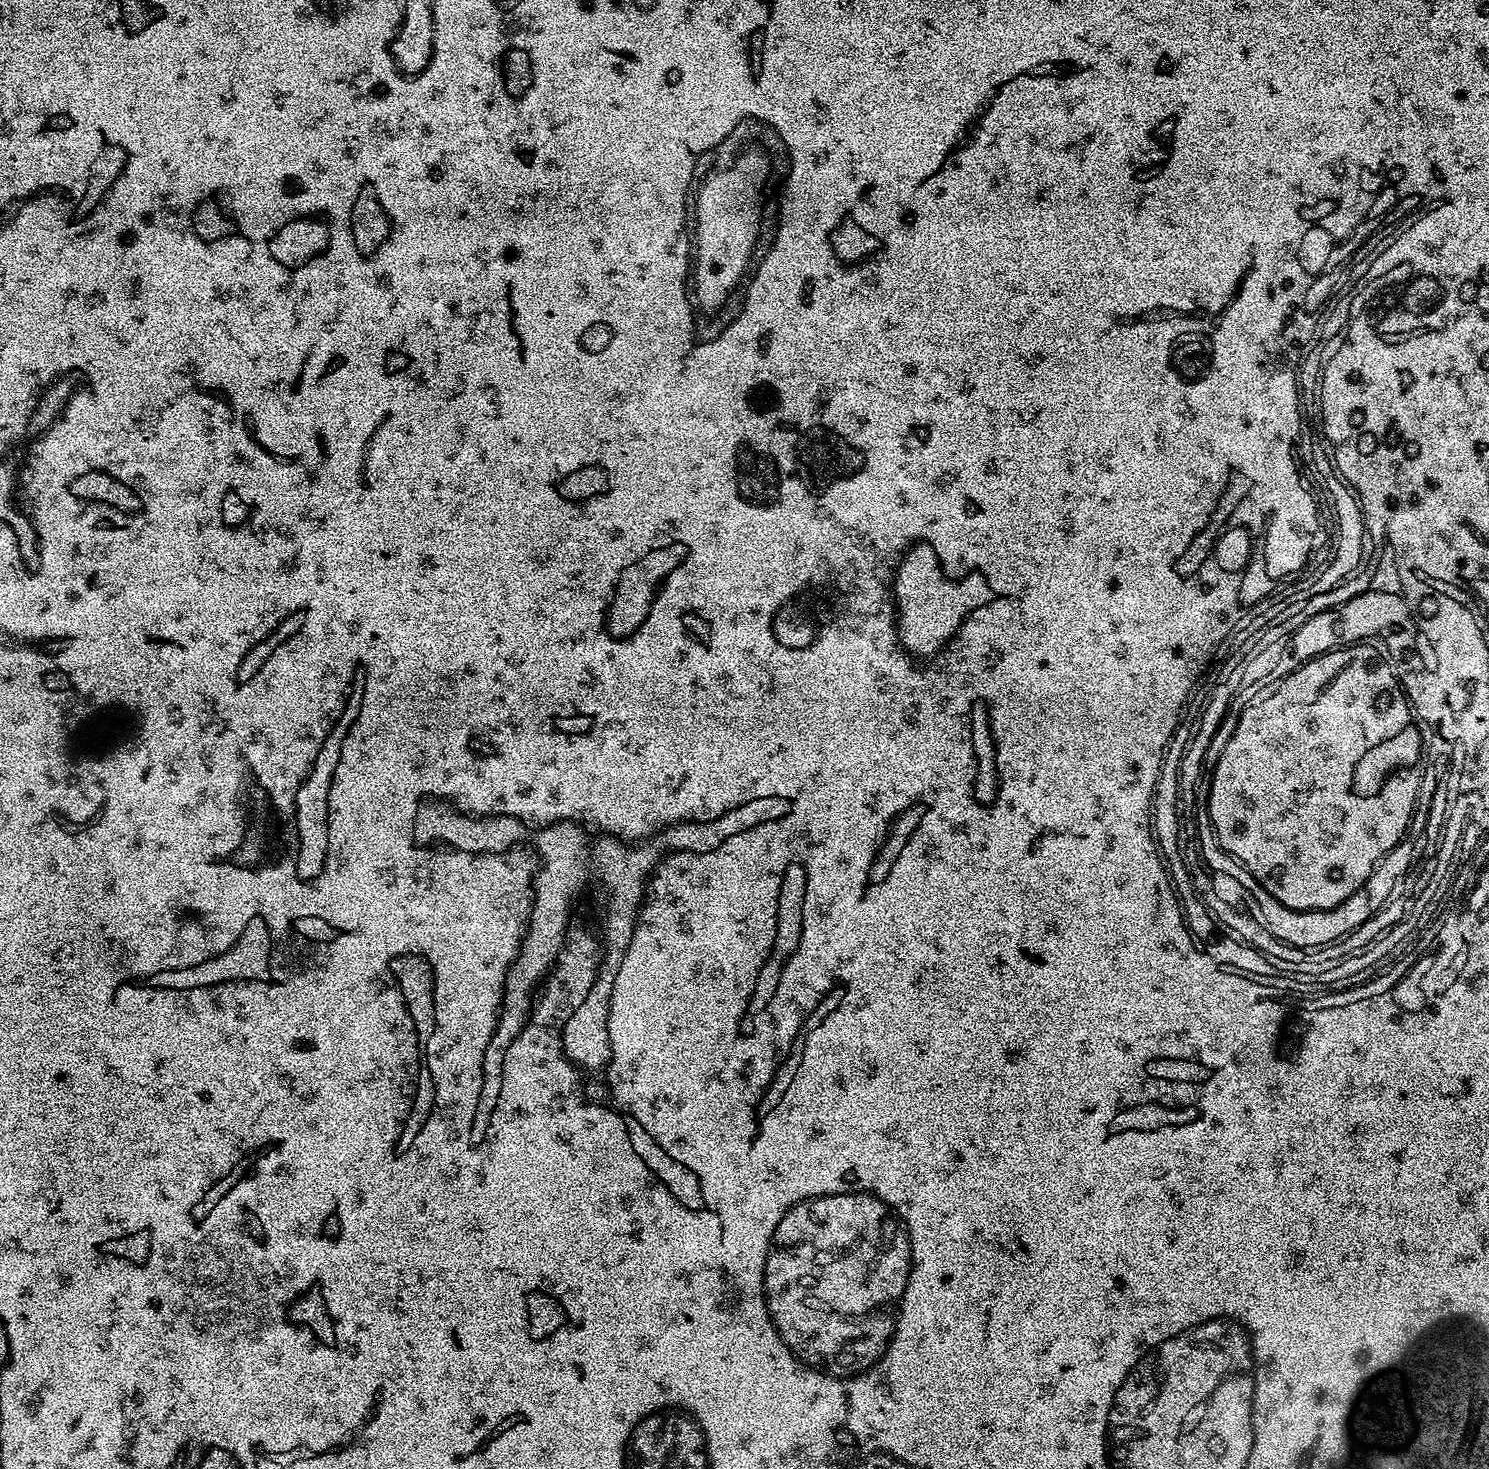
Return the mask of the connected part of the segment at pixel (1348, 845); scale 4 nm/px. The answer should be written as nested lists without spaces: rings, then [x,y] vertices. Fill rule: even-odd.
[[[1347,658],[1317,664],[1306,660],[1273,684],[1267,694],[1253,700],[1256,701],[1241,710],[1240,717],[1236,720],[1236,729],[1226,736],[1224,749],[1216,760],[1216,771],[1212,774],[1208,818],[1212,822],[1216,841],[1282,906],[1292,908],[1295,912],[1325,912],[1327,908],[1337,908],[1372,877],[1376,865],[1404,839],[1408,825],[1412,823],[1426,763],[1424,728],[1418,726],[1414,718],[1408,695],[1392,688],[1392,683],[1387,680],[1382,665],[1378,662],[1370,666],[1357,666],[1353,660]]]

